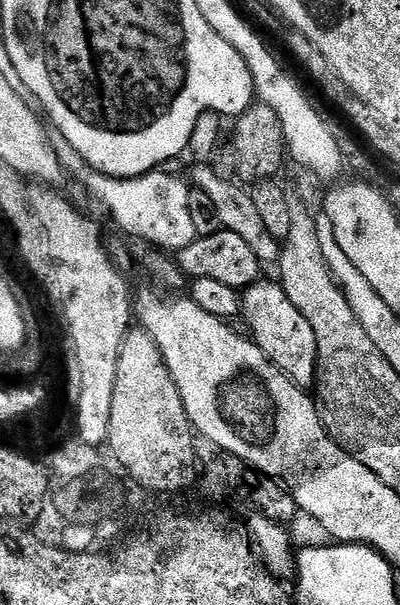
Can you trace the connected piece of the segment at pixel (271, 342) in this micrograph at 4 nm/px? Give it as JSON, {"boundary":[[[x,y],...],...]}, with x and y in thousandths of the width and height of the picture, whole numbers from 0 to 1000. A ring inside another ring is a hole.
{"boundary":[[[655,460],[628,474],[600,484],[603,521],[625,540],[628,560],[658,579],[665,588],[695,612],[713,617],[713,623],[745,641],[780,643],[793,620],[793,567],[788,545],[778,545],[778,532],[738,512],[728,493],[703,476],[700,468],[683,469],[670,460]]]}

